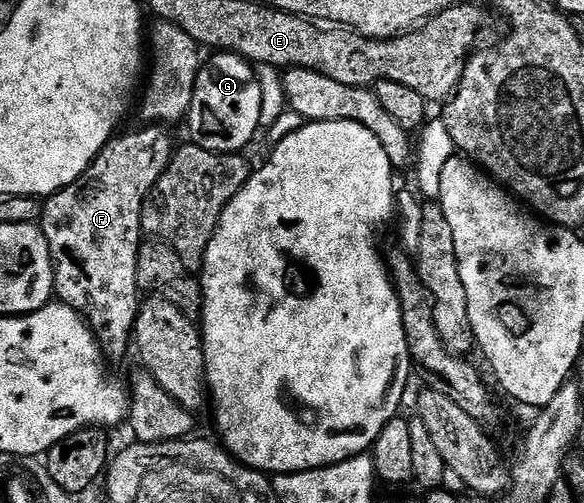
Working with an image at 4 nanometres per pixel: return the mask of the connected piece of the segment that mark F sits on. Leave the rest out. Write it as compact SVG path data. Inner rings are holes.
M145 124L142 127L142 130L133 130L130 134L121 132L110 138L75 184L44 199L39 219L41 231L49 242L56 297L81 313L93 327L110 359L123 357L129 346L131 350L137 312L143 301L143 290L137 281L137 253L143 245L141 213L145 199L155 188L159 176L163 176L175 149L175 141L164 125Z

